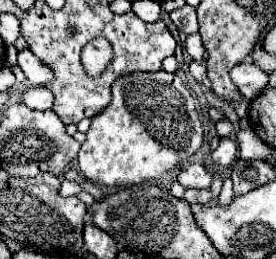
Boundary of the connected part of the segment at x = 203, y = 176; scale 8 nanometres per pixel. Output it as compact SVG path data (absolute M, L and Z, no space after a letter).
M198 163L186 165L180 173L178 173L178 181L186 187L186 189L210 189L212 187L212 173Z

